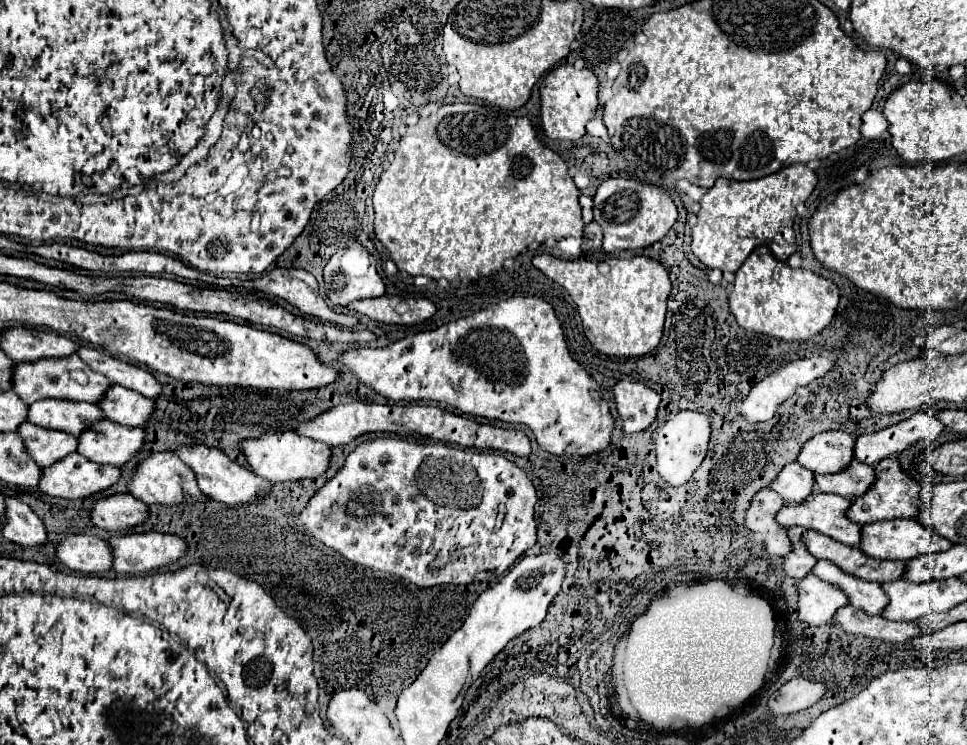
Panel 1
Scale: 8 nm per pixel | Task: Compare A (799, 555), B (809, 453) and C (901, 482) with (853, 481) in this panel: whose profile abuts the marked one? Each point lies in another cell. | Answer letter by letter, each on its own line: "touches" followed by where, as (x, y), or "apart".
A: apart
B: touches (837, 472)
C: touches (868, 487)

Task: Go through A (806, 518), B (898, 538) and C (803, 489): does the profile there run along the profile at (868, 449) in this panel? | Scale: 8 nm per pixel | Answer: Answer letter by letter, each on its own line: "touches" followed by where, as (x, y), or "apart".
A: apart
B: apart
C: apart

